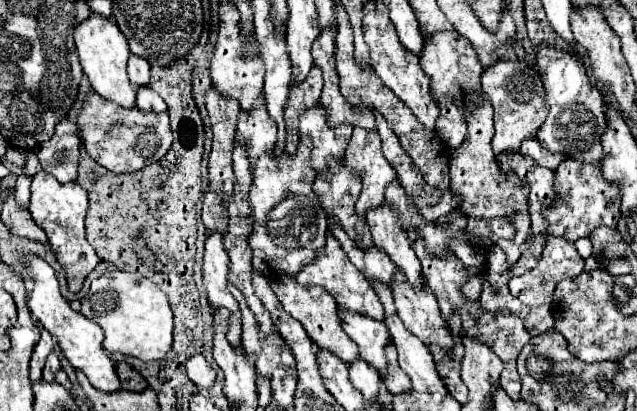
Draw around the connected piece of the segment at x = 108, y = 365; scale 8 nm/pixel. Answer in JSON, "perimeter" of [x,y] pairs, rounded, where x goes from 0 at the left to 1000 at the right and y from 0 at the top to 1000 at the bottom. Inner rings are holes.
{"perimeter":[[[44,623],[41,633],[44,633],[47,662],[50,662],[50,676],[53,676],[53,706],[50,706],[50,720],[44,725],[44,749],[47,749],[50,769],[57,779],[63,779],[66,793],[82,818],[91,822],[91,837],[94,837],[100,866],[110,876],[110,886],[116,895],[122,895],[126,905],[132,905],[138,915],[138,925],[141,925],[141,934],[148,934],[160,954],[188,949],[188,929],[192,929],[195,949],[207,949],[207,954],[229,949],[232,929],[210,895],[204,895],[198,881],[188,881],[185,891],[179,891],[179,881],[166,866],[166,856],[160,847],[160,827],[163,827],[160,798],[154,798],[148,783],[135,779],[129,764],[122,764],[122,759],[116,759],[110,749],[110,740],[94,715],[85,657],[60,623]],[[185,915],[188,915],[188,925],[185,925]]]}

